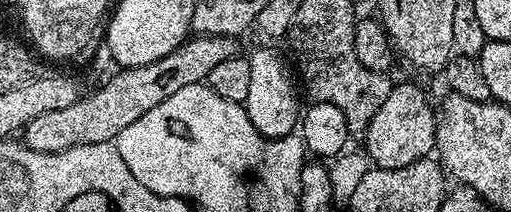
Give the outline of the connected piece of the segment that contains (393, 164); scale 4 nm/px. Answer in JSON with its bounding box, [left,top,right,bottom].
[363,84,437,169]

